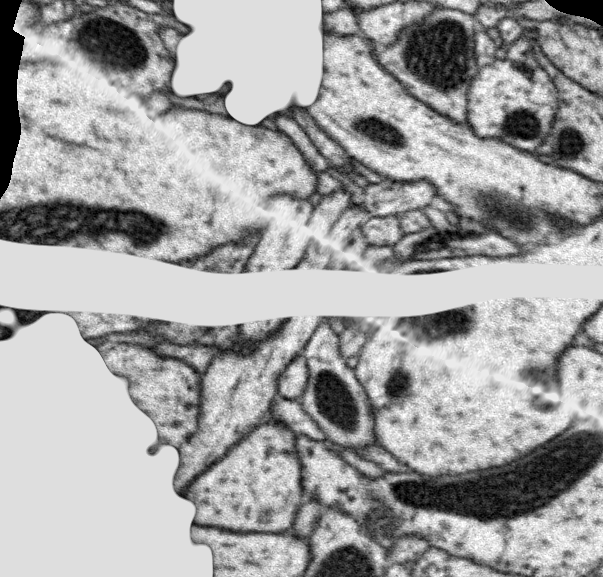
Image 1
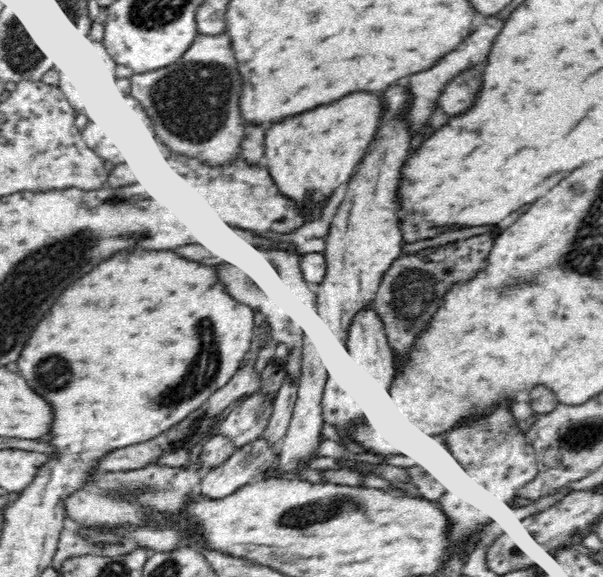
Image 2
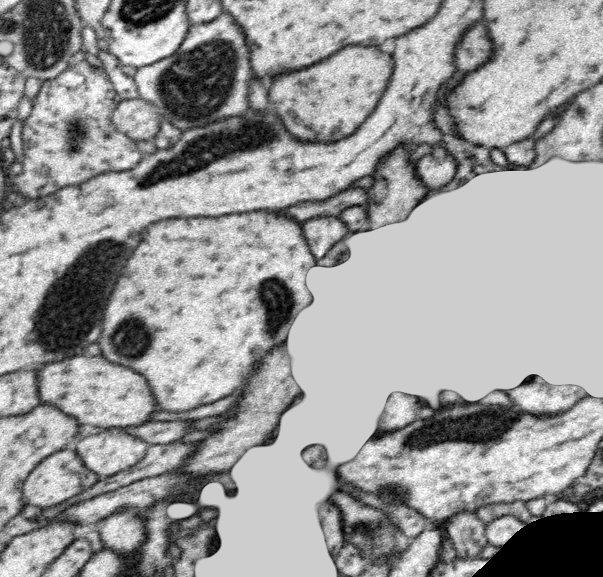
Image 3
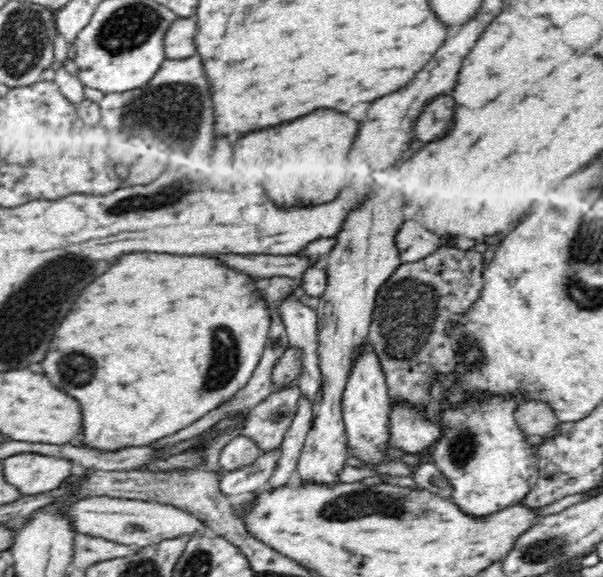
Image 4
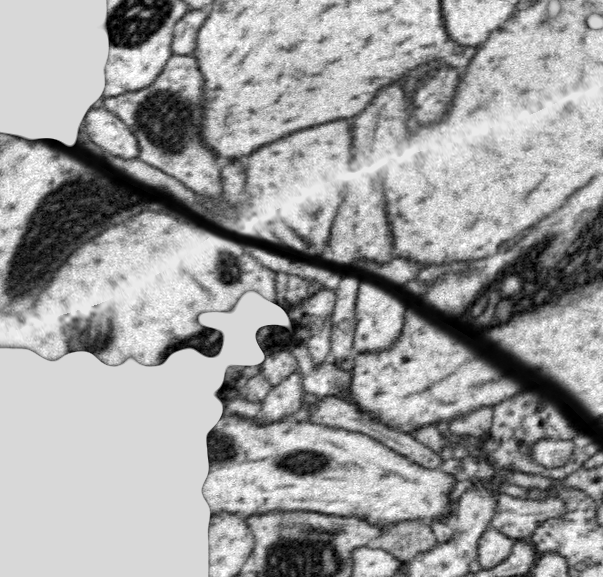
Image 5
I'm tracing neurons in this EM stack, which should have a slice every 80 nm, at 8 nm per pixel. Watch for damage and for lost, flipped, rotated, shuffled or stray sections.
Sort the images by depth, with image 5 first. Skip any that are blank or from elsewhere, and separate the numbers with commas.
5, 1, 2, 4, 3

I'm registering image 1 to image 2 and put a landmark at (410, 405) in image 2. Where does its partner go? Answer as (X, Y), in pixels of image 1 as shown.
(257, 163)

